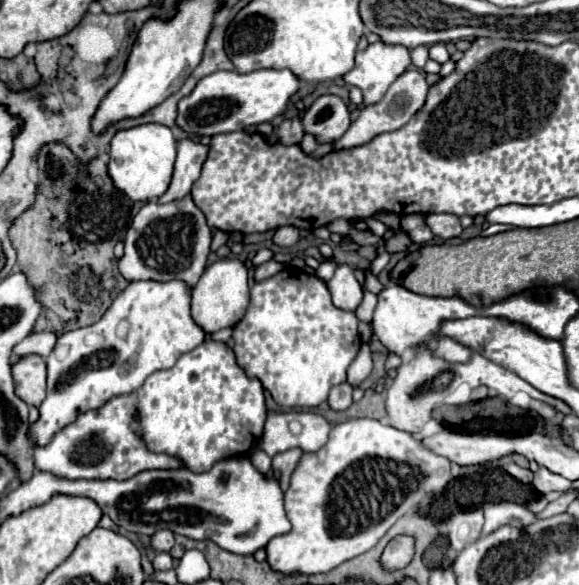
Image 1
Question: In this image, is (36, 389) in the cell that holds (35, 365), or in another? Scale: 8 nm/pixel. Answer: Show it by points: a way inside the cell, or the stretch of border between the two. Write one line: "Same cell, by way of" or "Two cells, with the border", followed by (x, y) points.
Same cell, by way of (33, 377)

